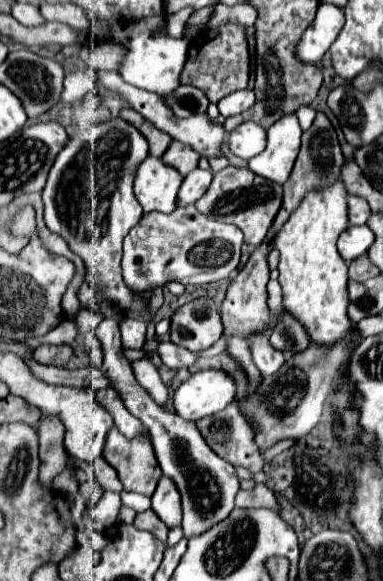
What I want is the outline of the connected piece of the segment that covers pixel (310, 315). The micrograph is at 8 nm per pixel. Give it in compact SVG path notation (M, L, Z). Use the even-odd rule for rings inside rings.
M342 181L326 191L316 191L304 197L300 207L290 215L284 227L276 233L272 247L280 251L280 287L286 311L304 327L312 345L332 349L338 341L348 339L350 355L358 347L362 333L348 317L348 265L338 255L336 241L340 231L348 227L346 189Z

